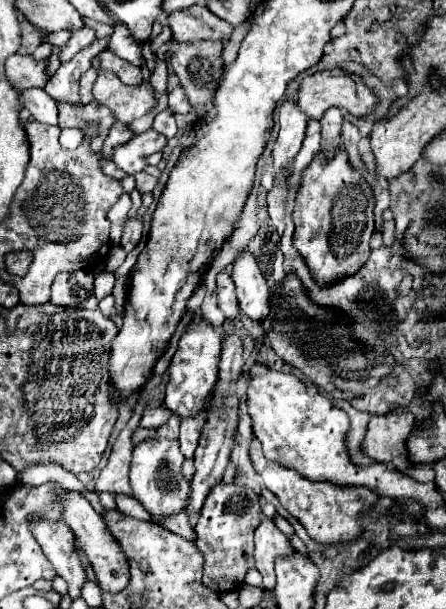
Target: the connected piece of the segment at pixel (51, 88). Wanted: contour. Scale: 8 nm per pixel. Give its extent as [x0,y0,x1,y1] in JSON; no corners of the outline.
[44,38,108,104]

